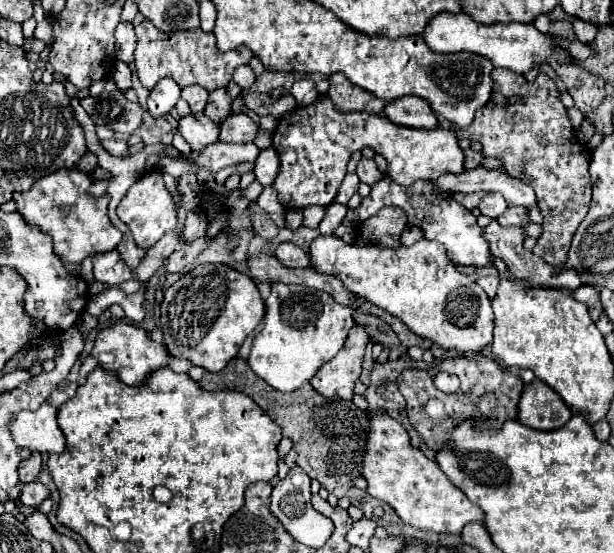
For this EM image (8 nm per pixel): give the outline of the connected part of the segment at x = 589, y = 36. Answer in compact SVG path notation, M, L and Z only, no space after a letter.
M580 19L574 21L574 33L576 33L576 37L578 37L582 43L586 43L586 45L594 41L596 31L598 31L598 27L592 25L592 23L586 23L586 21L580 21Z

